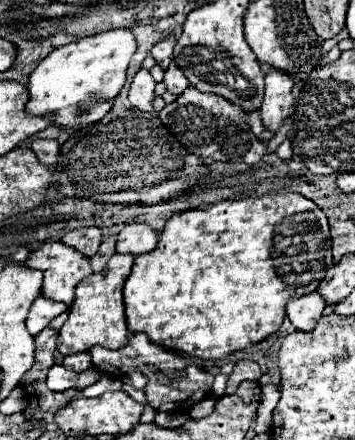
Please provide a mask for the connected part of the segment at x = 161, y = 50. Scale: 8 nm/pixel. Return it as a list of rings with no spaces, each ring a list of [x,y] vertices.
[[[169,33],[165,39],[161,39],[159,43],[155,43],[153,49],[151,49],[153,59],[155,59],[157,65],[163,67],[163,69],[165,69],[165,67],[171,63],[171,59],[173,59],[173,43],[175,43],[175,35]]]

